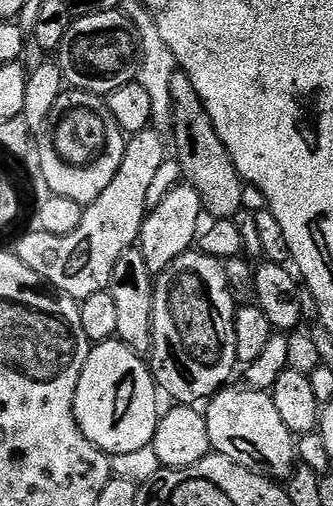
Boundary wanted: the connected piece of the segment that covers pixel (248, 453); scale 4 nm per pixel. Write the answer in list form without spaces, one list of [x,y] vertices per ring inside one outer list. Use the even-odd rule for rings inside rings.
[[[246,385],[233,386],[222,387],[208,400],[206,407],[209,408],[204,408],[210,448],[243,465],[243,469],[251,469],[256,475],[287,481],[299,463],[297,444],[293,432],[283,425],[283,417],[279,417],[279,409],[275,409],[272,394]]]

